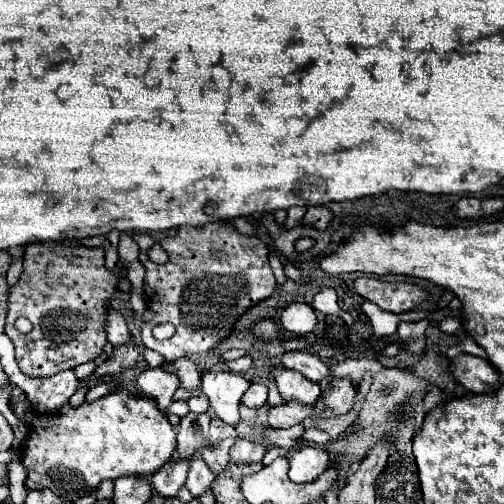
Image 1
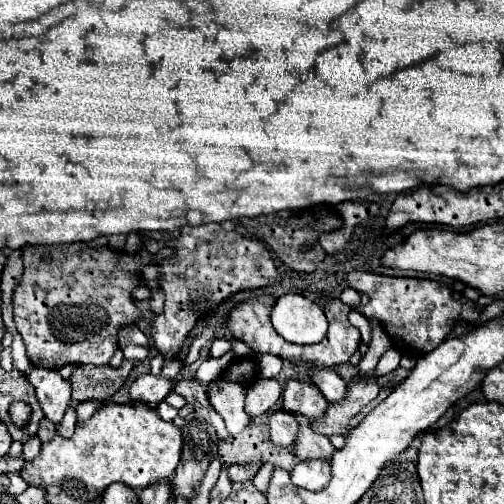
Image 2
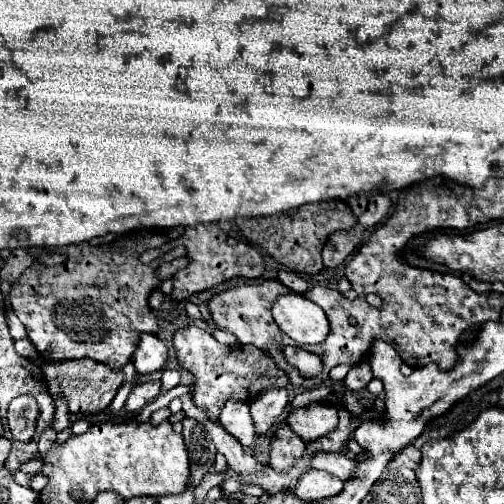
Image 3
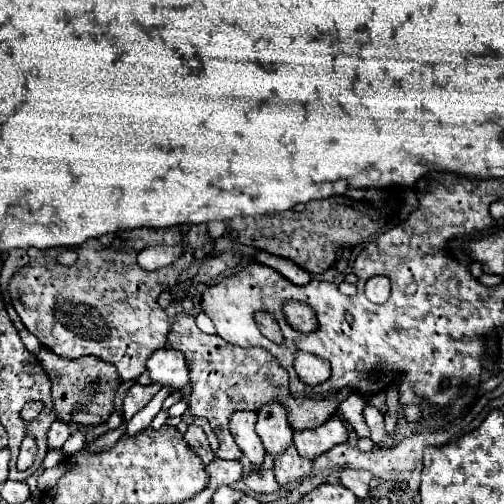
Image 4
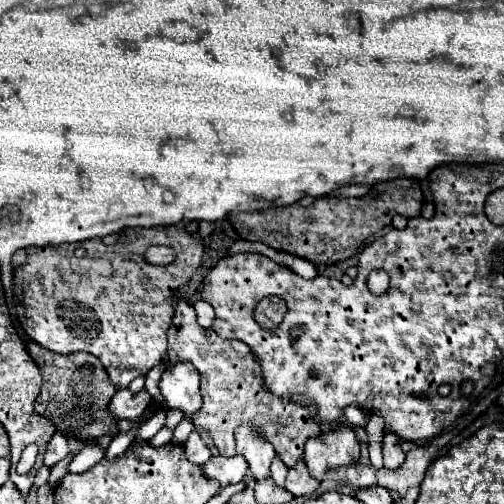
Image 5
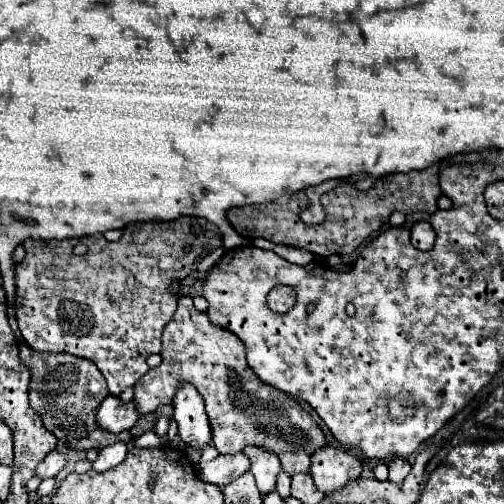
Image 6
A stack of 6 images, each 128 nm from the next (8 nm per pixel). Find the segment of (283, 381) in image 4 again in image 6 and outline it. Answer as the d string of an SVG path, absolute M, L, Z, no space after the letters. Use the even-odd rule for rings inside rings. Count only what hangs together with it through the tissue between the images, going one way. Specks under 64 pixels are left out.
M180 296L178 308L162 334L162 364L148 370L134 386L138 414L156 412L158 406L172 404L174 392L188 382L198 388L206 402L212 424L212 444L220 454L235 454L252 444L276 452L288 476L310 472L310 456L326 444L324 432L312 416L288 394L264 384L246 362L240 338L226 328L214 326L206 312L194 308L192 298Z

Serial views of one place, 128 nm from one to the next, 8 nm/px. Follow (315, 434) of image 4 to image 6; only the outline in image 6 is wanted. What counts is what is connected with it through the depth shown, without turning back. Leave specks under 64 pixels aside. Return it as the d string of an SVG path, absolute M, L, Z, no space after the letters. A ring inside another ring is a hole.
M326 444L322 450L312 454L310 474L316 488L324 496L340 490L344 484L348 484L348 480L360 478L360 472L362 464L350 450Z

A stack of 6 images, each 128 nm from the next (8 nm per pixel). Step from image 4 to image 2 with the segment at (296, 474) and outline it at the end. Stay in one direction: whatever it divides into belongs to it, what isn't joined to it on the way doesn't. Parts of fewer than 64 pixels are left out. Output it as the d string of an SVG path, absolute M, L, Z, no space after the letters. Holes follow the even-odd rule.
M276 410L270 416L270 440L274 446L280 448L288 448L294 446L298 436L298 422L294 420L292 414L284 412L284 410Z

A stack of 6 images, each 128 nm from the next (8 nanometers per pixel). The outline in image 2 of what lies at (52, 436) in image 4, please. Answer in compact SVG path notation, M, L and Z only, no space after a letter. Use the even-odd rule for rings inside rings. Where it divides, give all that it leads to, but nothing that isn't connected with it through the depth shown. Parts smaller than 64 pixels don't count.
M40 370L28 374L30 384L36 388L38 402L44 410L44 416L54 424L60 424L66 408L70 406L70 384L64 380L58 370Z

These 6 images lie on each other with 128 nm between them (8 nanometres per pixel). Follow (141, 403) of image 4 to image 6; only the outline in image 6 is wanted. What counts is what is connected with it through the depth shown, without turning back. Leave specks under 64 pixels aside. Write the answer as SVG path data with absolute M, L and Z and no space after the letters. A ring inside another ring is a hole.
M106 396L104 402L98 406L96 412L96 424L106 430L106 432L122 432L122 430L130 430L136 420L140 418L140 414L136 412L134 404L122 404L120 398L116 396Z

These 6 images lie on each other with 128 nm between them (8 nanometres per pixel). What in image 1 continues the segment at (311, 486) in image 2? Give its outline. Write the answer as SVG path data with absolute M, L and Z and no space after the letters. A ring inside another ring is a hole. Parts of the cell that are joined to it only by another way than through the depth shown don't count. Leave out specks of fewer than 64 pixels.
M304 446L290 454L290 480L292 482L312 482L330 464L330 454L318 446Z

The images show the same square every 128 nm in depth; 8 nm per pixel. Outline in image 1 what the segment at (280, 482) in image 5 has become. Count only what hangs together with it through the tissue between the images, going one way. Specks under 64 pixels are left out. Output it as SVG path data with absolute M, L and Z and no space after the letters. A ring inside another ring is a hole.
M252 384L246 390L242 404L248 406L248 408L262 408L266 404L266 398L268 398L268 388L262 386L262 384Z

